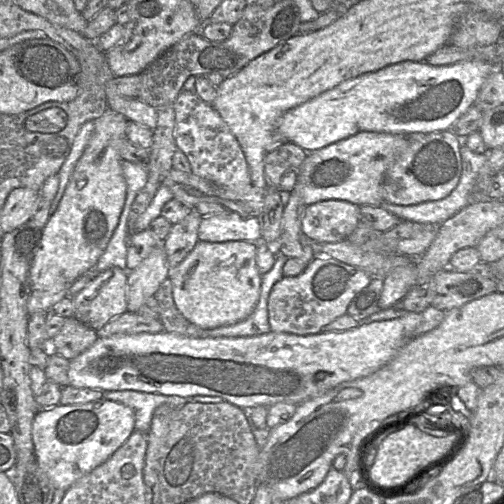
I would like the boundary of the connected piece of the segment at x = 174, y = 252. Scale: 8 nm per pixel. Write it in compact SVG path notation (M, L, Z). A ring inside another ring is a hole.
M195 211L179 223L172 225L169 235L162 242L171 269L175 268L191 252L198 239L202 217Z

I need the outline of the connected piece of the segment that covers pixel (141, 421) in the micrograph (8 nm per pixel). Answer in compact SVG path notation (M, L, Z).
M135 390L104 391L102 398L131 408L135 416L134 429L142 433L149 431L153 413L159 406L167 404L179 408L186 403L191 403L191 397L166 396Z

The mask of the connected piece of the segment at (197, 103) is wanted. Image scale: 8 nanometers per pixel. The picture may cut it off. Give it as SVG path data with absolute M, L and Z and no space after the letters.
M182 90L173 103L175 111L174 139L176 146L187 157L191 173L220 185L227 186L236 193L247 193L252 189L250 173L244 152L228 125L211 104L203 101L195 91Z

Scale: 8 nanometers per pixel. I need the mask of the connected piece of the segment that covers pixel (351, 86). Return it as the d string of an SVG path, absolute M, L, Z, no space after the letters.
M404 61L342 82L287 111L277 131L306 152L316 151L359 132L426 135L451 130L455 121L474 105L478 92L497 65L461 61L433 66Z

